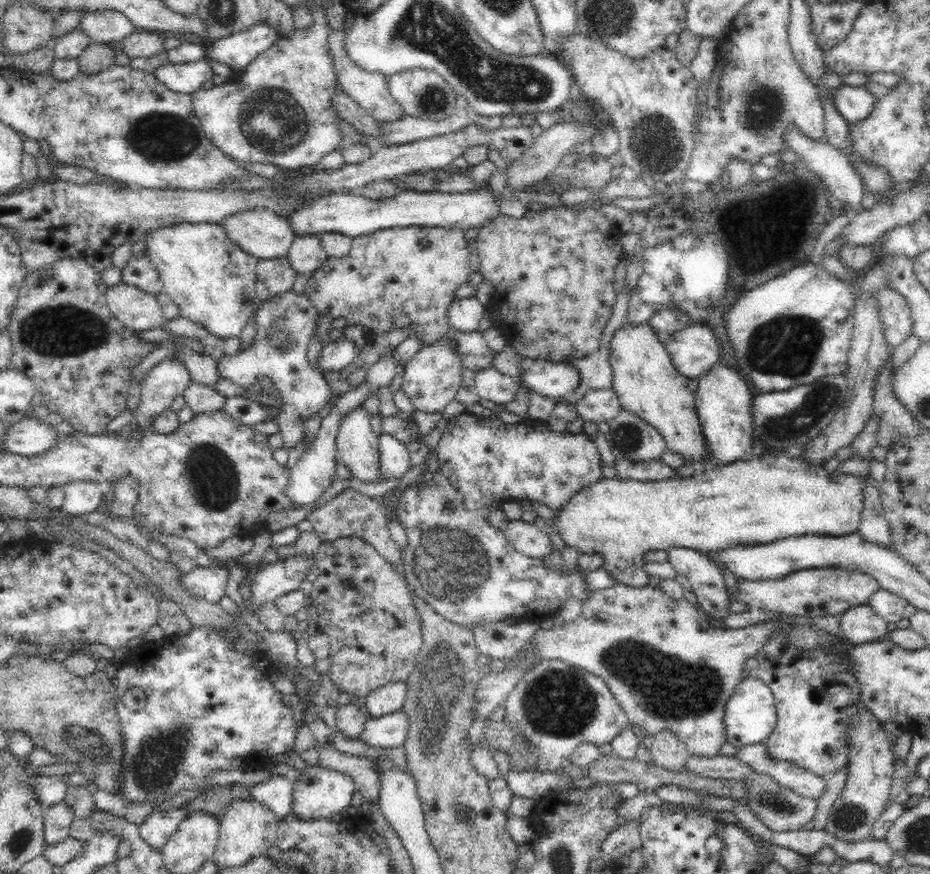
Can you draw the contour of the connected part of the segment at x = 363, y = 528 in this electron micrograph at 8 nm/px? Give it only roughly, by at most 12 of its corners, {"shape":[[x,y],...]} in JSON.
{"shape":[[344,488],[305,517],[323,542],[358,537],[402,572],[377,498]]}

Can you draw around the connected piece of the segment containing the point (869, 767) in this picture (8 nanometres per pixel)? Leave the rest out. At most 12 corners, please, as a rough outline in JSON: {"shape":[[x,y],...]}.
{"shape":[[865,707],[824,830],[861,845],[890,806],[889,733]]}

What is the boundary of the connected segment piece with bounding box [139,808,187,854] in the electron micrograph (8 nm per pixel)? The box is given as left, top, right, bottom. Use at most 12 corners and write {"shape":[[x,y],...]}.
{"shape":[[183,808],[154,811],[139,825],[140,837],[161,854],[178,825]]}

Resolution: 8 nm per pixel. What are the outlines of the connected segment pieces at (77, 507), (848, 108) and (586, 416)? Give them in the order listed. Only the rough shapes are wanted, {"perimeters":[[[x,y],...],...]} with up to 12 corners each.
{"perimeters":[[[76,481],[63,486],[61,509],[88,514],[101,505],[104,485]],[[844,83],[830,97],[849,123],[864,120],[877,100],[864,86]],[[614,389],[589,390],[576,404],[584,422],[623,408]]]}

